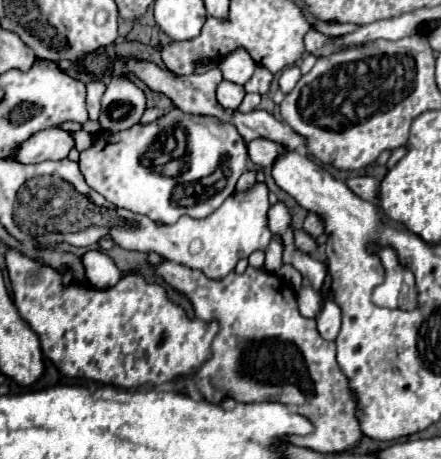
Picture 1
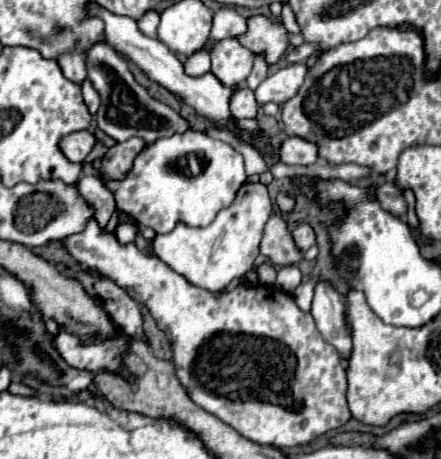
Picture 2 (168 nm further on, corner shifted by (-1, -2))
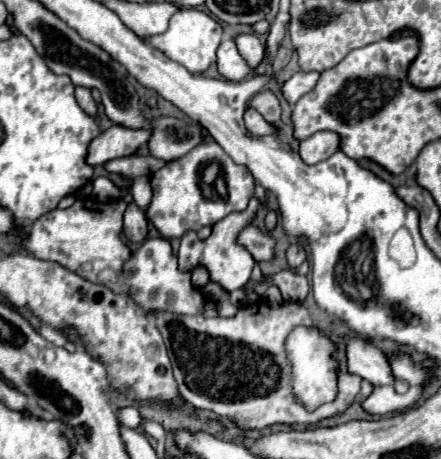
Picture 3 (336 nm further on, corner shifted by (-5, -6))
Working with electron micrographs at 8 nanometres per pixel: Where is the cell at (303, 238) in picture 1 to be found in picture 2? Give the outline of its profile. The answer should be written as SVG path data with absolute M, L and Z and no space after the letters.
M270 216L264 238L260 242L260 252L270 258L272 264L288 266L288 264L300 264L304 260L304 252L296 246L292 232L288 230L288 224L282 216Z

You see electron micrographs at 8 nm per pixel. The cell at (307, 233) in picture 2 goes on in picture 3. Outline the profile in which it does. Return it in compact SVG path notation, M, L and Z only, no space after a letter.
M292 244L288 250L286 250L286 262L290 268L298 268L302 262L306 260L306 252L300 244Z

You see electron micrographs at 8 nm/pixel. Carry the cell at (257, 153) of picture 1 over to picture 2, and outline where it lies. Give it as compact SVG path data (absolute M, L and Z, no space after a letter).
M286 138L280 148L280 162L284 164L312 164L318 160L316 146L304 138Z

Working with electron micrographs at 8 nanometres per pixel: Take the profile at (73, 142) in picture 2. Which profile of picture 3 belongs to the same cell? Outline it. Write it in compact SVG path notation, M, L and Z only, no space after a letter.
M112 126L106 132L102 132L96 140L92 140L88 148L88 162L92 166L106 164L114 158L126 158L136 154L140 146L146 146L152 132L146 128L124 128L124 126Z

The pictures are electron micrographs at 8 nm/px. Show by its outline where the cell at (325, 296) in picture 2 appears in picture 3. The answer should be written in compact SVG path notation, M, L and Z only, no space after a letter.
M348 338L346 340L346 362L348 362L348 372L358 374L364 380L368 380L372 386L394 386L398 392L408 390L408 382L394 378L390 360L388 356L370 344L368 340L362 338Z

